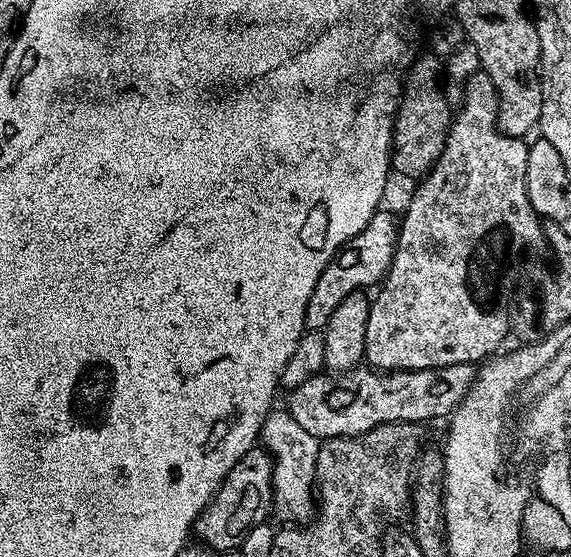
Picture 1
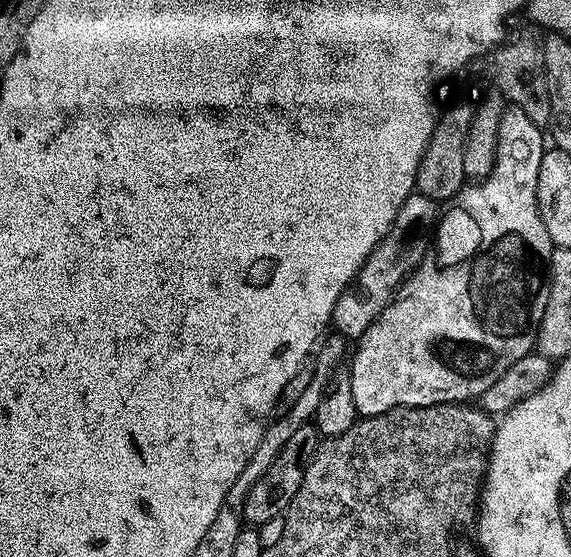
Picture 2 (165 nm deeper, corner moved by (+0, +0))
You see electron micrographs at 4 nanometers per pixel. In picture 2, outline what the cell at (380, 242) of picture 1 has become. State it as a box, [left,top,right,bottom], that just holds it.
[331,191,437,341]

